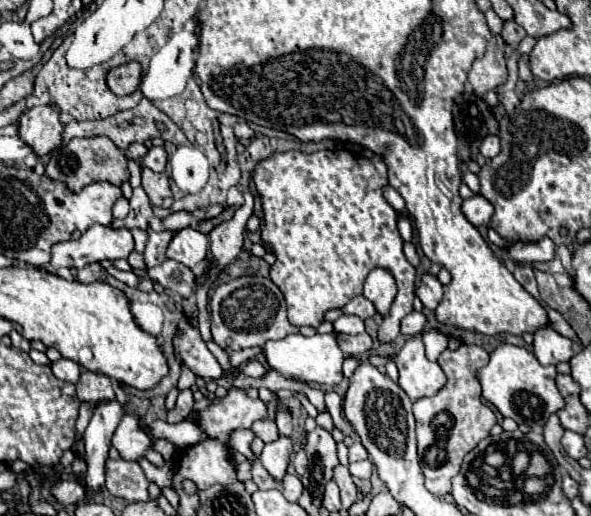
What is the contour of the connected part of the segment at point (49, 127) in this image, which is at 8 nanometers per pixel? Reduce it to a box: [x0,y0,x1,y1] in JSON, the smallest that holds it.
[19,106,63,156]

